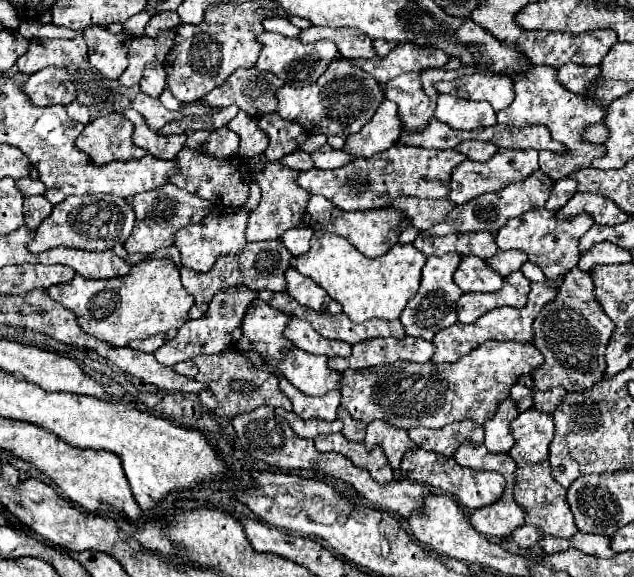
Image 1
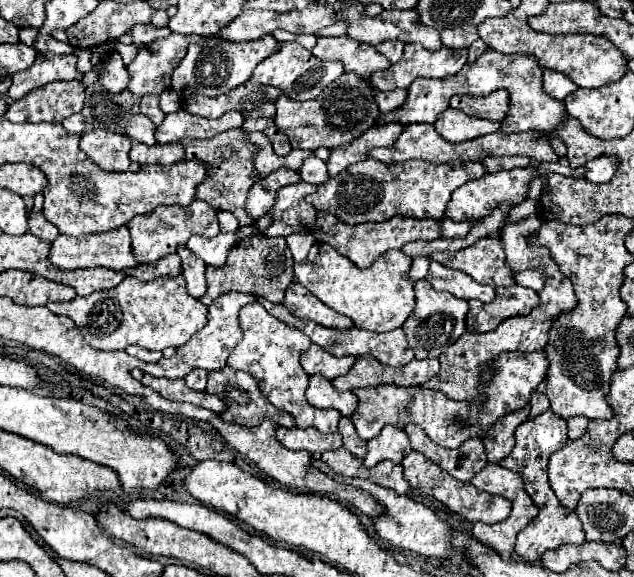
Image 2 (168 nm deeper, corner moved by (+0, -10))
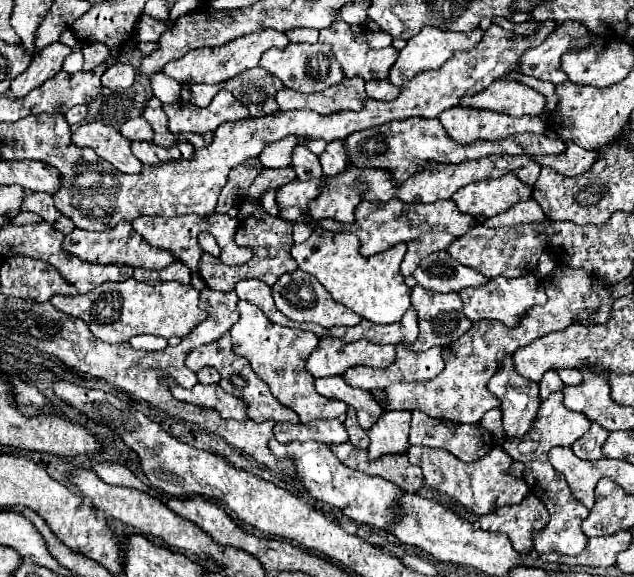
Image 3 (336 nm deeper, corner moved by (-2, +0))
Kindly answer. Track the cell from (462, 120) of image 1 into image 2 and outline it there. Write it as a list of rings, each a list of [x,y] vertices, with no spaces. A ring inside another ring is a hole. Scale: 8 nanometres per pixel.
[[[444,110],[436,122],[436,132],[448,142],[466,142],[484,134],[492,134],[500,130],[500,122],[490,122],[484,118],[468,116],[460,110]]]

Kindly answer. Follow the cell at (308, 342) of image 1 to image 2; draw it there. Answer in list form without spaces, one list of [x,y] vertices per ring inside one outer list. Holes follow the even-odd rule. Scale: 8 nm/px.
[[[312,344],[308,348],[308,352],[304,352],[304,356],[302,356],[302,368],[306,374],[310,374],[310,376],[320,374],[328,380],[344,376],[354,366],[354,362],[356,362],[356,356],[336,358],[316,344]]]

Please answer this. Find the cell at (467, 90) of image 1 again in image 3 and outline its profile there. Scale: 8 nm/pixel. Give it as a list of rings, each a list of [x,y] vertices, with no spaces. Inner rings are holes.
[[[498,80],[474,96],[464,96],[460,106],[484,108],[492,112],[502,112],[508,116],[538,116],[544,110],[546,98],[534,88],[520,84],[516,80]]]

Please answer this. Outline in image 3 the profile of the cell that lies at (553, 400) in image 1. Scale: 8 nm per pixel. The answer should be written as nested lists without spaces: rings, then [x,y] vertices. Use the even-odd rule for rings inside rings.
[[[592,422],[590,430],[578,438],[578,442],[572,444],[574,454],[578,454],[578,458],[586,458],[586,460],[598,460],[604,458],[602,454],[602,446],[608,438],[608,430],[602,430],[602,426],[598,426],[598,422]]]

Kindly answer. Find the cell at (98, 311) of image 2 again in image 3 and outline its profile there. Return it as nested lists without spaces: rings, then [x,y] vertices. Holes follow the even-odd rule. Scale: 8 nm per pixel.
[[[128,278],[122,282],[104,282],[88,294],[52,296],[50,302],[64,314],[84,320],[96,338],[110,344],[128,342],[136,334],[184,338],[186,334],[190,334],[190,330],[194,330],[194,326],[204,322],[208,316],[198,306],[200,292],[194,290],[190,284],[180,282],[138,282],[134,278]]]

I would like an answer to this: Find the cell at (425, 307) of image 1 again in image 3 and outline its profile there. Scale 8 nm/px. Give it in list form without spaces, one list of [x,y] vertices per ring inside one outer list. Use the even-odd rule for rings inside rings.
[[[416,284],[412,288],[412,306],[418,312],[418,326],[420,326],[418,340],[412,346],[414,352],[422,352],[422,350],[428,350],[432,346],[448,346],[450,342],[458,340],[472,326],[472,322],[462,312],[462,298],[458,298],[458,292],[434,294],[434,292],[426,290],[424,286]]]

